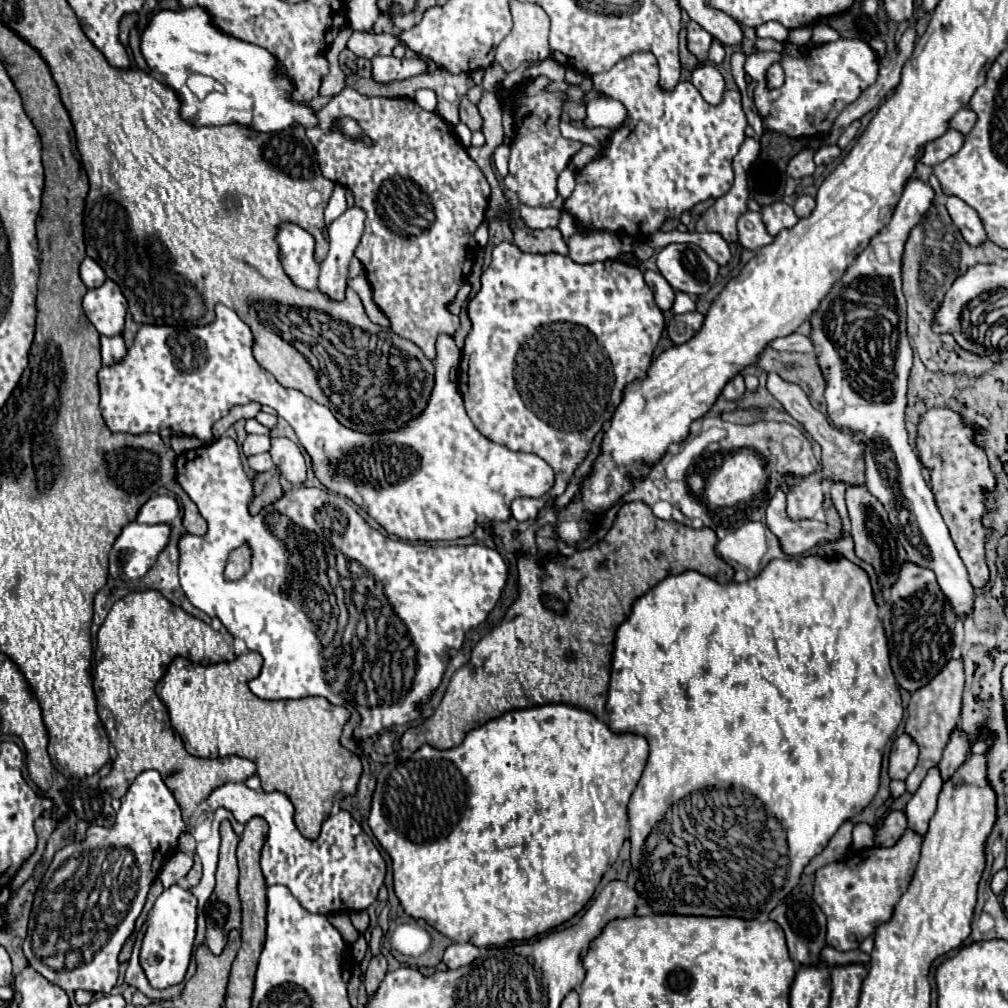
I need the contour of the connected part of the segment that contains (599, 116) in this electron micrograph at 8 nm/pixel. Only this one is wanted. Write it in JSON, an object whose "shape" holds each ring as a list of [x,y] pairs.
{"shape":[[[595,98],[589,102],[587,114],[583,120],[571,120],[577,128],[619,128],[621,120],[625,120],[625,108],[621,102],[615,102],[611,98]]]}

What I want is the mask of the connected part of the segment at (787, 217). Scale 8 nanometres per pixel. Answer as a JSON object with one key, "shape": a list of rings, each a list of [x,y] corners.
{"shape":[[[773,202],[769,206],[765,206],[761,210],[763,214],[763,222],[765,222],[765,228],[771,236],[777,236],[777,232],[781,232],[783,228],[791,228],[793,224],[797,224],[797,216],[793,212],[793,208],[785,202]]]}

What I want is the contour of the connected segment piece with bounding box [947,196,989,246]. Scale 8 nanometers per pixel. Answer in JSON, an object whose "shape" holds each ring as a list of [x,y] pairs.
{"shape":[[[949,196],[947,198],[947,210],[951,214],[953,224],[959,228],[959,232],[963,234],[963,238],[969,246],[981,246],[983,242],[989,240],[979,214],[971,206],[967,206],[963,200]]]}

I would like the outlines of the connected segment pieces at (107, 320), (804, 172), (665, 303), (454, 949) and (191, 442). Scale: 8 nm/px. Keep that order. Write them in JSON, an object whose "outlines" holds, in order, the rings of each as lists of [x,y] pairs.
{"outlines":[[[[107,280],[101,288],[87,290],[83,312],[101,336],[119,336],[125,330],[127,300],[113,280]]],[[[803,150],[797,156],[793,156],[789,160],[787,166],[787,176],[791,178],[803,178],[803,176],[811,176],[815,172],[815,162],[813,162],[813,154],[815,150]]],[[[651,270],[645,272],[645,282],[647,282],[647,286],[651,288],[651,292],[653,292],[653,296],[655,296],[655,304],[657,304],[663,312],[671,310],[673,300],[675,300],[675,290],[669,286],[669,282],[667,282],[661,274],[651,272]]],[[[469,942],[451,944],[451,946],[445,950],[443,962],[447,964],[449,970],[455,970],[455,968],[459,968],[459,966],[471,964],[477,956],[479,956],[479,948],[473,946],[473,944],[469,944]]],[[[172,436],[170,441],[170,446],[177,455],[185,450],[196,449],[202,445],[202,441],[193,436]]]]}

